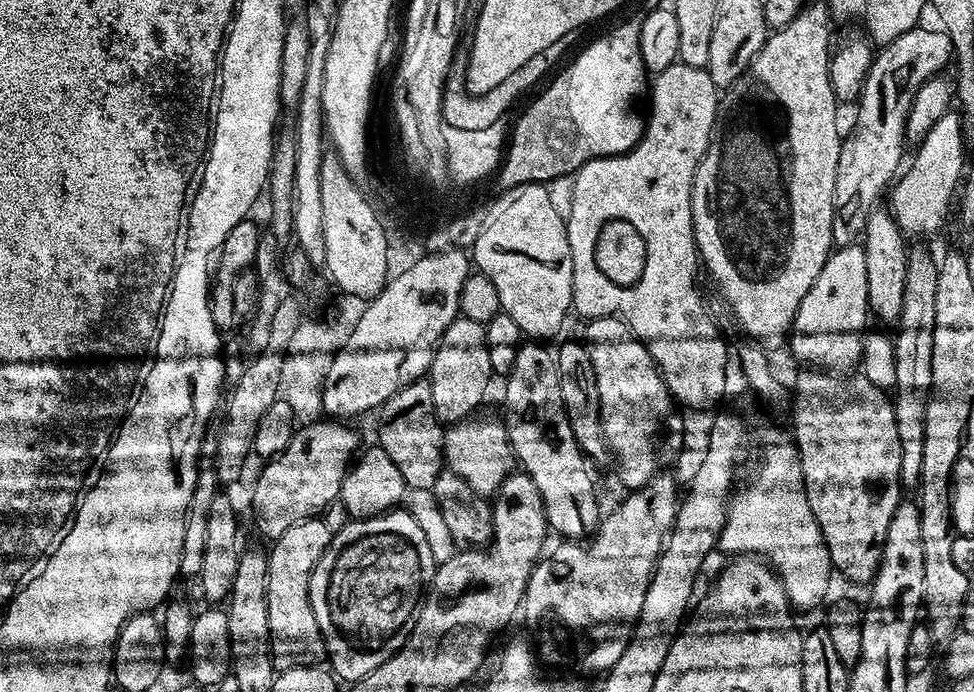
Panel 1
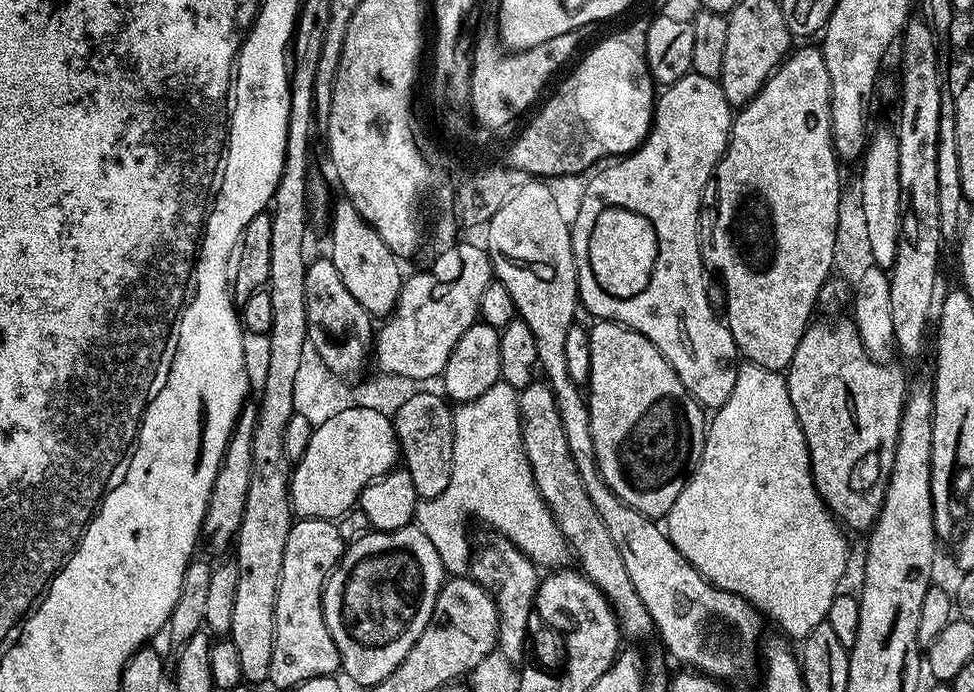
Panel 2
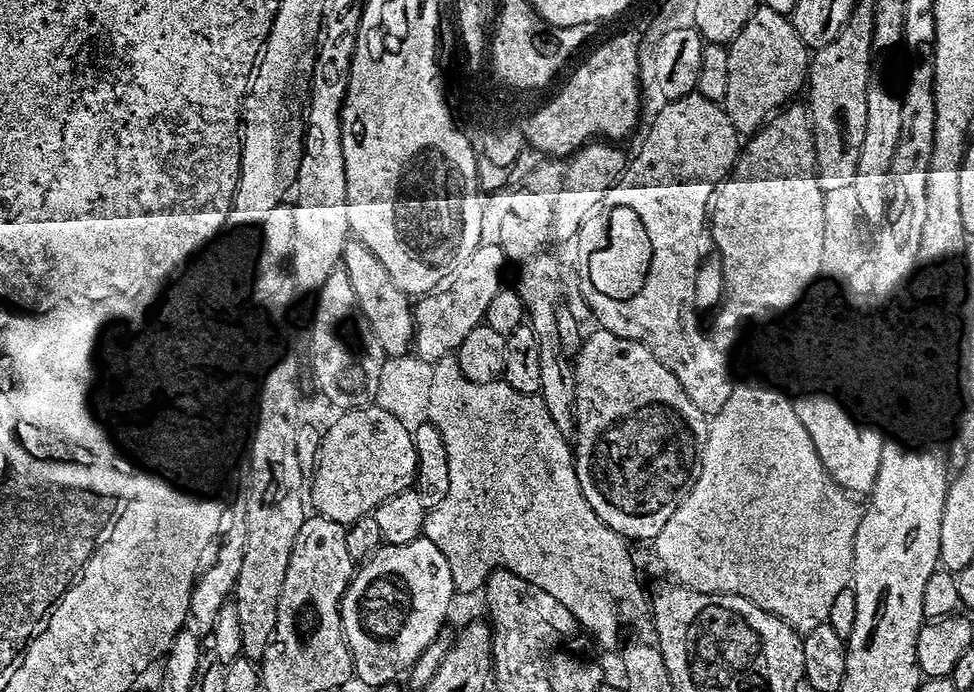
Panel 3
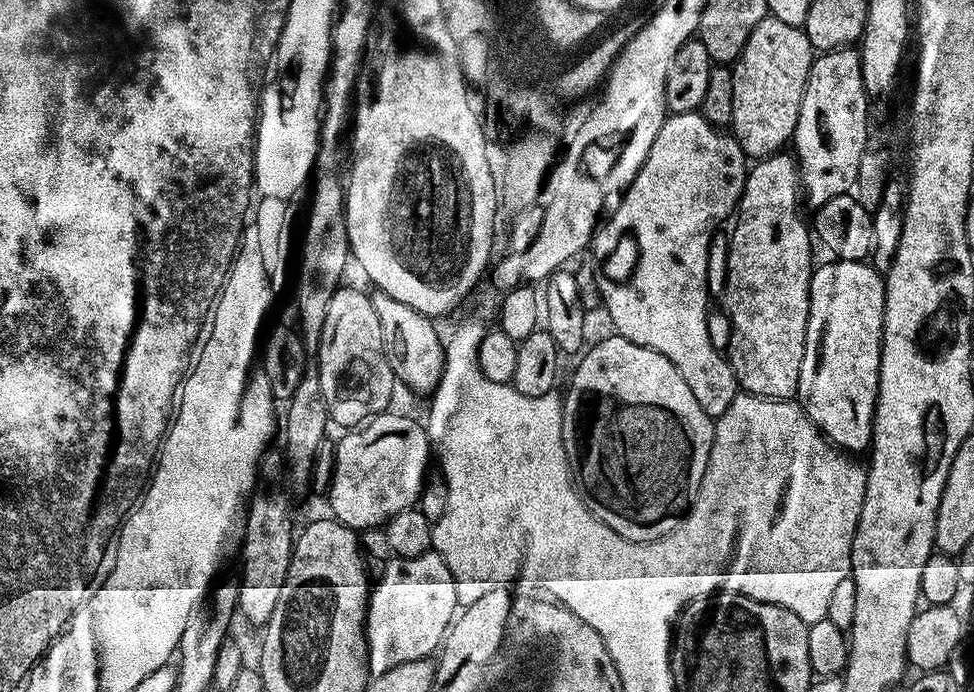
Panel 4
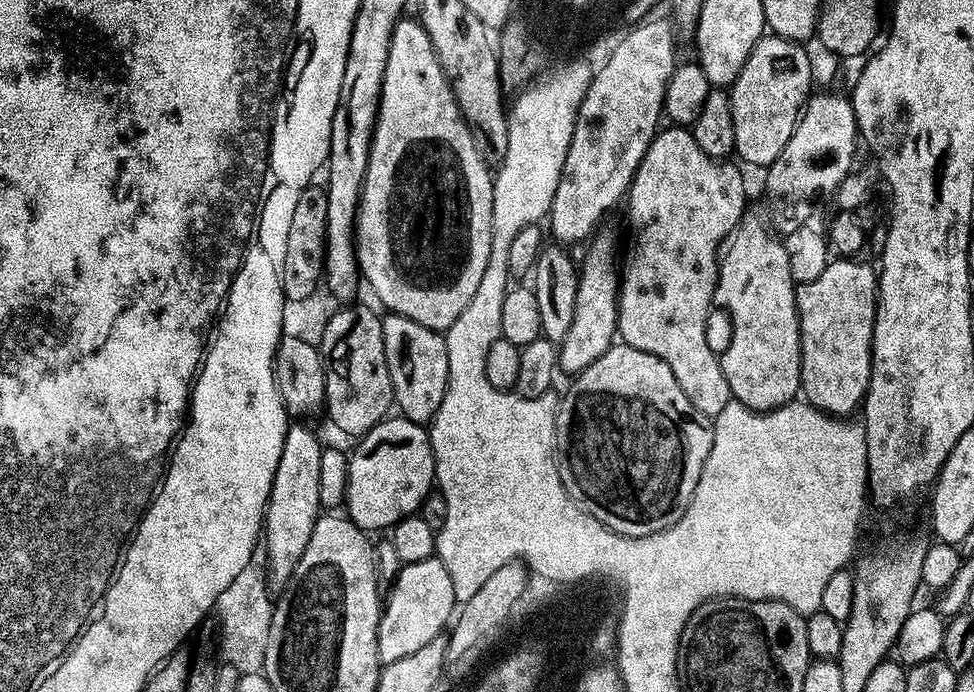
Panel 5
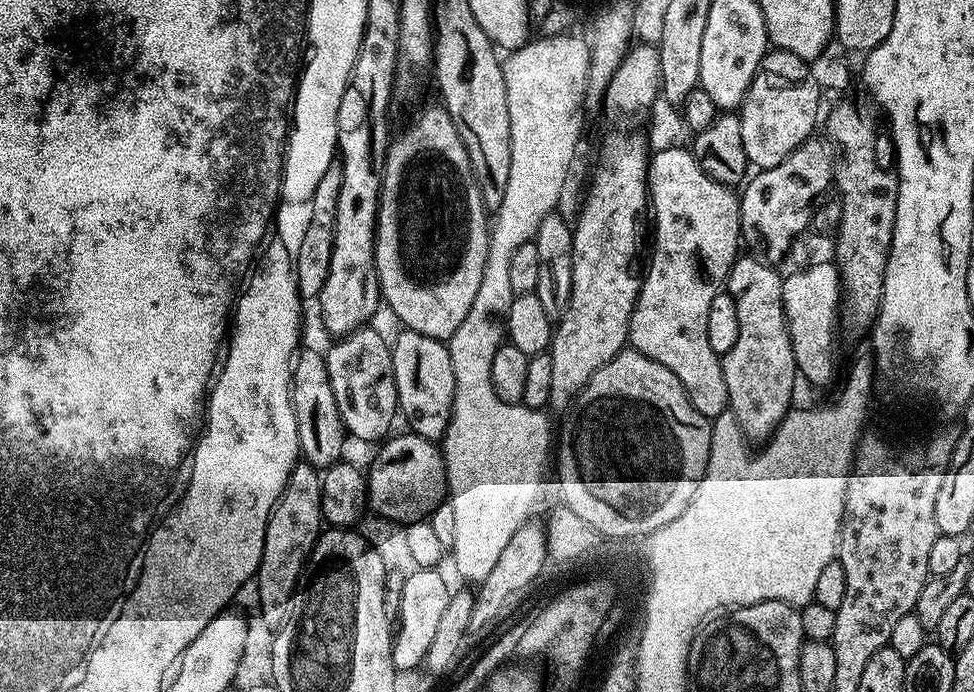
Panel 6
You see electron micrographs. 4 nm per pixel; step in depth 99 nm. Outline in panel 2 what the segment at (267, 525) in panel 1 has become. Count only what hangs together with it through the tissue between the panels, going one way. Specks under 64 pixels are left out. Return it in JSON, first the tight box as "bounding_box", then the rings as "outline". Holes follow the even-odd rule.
{"bounding_box":[288,408,401,521],"outline":[[[354,408],[342,410],[340,414],[326,417],[322,425],[313,427],[312,437],[305,453],[295,461],[291,469],[292,480],[288,483],[288,498],[297,517],[339,521],[339,516],[357,507],[360,495],[368,484],[374,483],[397,467],[401,455],[400,444],[389,414],[374,409]]]}

